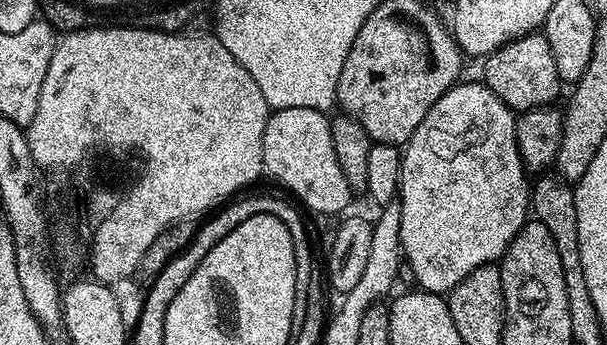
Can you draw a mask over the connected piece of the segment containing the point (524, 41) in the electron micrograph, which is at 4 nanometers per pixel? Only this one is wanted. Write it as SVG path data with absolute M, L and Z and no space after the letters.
M545 34L522 35L520 38L512 40L511 43L504 44L500 49L496 49L491 55L485 56L484 63L486 63L486 68L483 69L483 76L481 76L484 84L496 97L500 97L500 101L510 107L511 111L515 113L531 111L537 107L551 106L555 102L554 98L558 95L560 80L556 73L556 61L552 61L552 49L548 45Z

